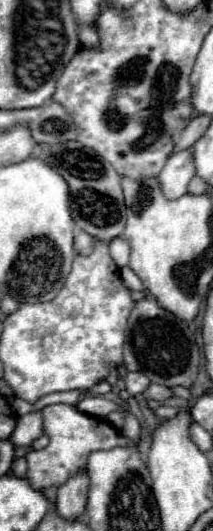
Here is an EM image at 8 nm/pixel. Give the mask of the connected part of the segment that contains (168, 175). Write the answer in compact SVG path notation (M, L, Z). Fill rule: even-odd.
M184 149L170 155L170 159L166 161L164 169L158 175L158 181L168 199L178 199L188 191L188 183L194 175L196 169L194 169L192 151Z

